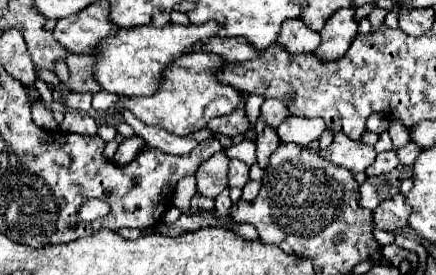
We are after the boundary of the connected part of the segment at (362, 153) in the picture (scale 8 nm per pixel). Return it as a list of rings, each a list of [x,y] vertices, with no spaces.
[[[336,133],[332,145],[328,149],[320,151],[320,155],[324,155],[324,159],[348,169],[350,173],[360,173],[368,165],[372,165],[372,161],[376,159],[378,153],[374,147],[370,147],[362,141],[352,141],[344,133]]]

